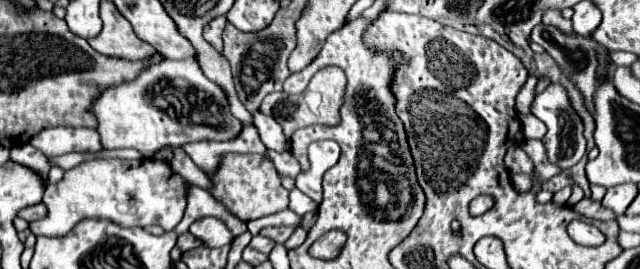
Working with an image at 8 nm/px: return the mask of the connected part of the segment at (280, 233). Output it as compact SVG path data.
M278 226L278 228L262 228L262 230L260 230L260 234L262 234L262 236L272 238L272 240L274 240L274 242L278 242L278 244L284 244L284 242L290 238L292 228L288 228L288 226Z

